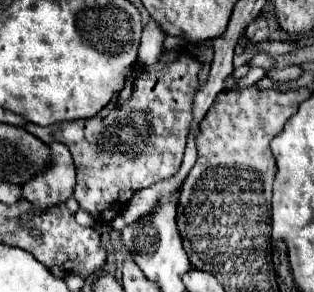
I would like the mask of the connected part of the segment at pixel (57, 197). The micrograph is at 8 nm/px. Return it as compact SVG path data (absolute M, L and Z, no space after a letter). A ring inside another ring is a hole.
M62 143L50 145L50 163L32 181L22 185L22 197L40 209L64 203L76 183L76 167L70 151Z

